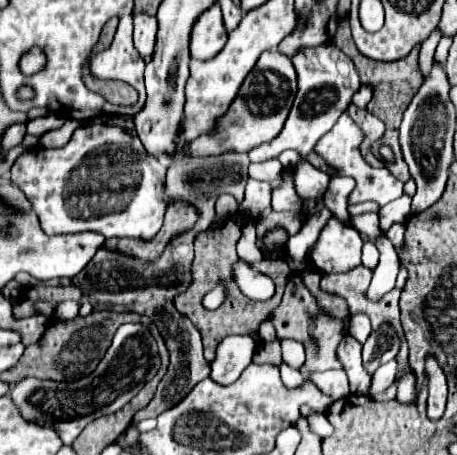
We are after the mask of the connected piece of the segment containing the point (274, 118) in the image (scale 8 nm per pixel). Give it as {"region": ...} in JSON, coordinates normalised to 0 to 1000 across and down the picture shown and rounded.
{"region":[[[575,114],[549,163],[536,171],[505,237],[479,264],[475,290],[435,299],[405,330],[400,330],[405,321],[400,295],[392,295],[387,330],[409,343],[479,343],[492,334],[532,334],[532,330],[540,334],[575,312],[589,312],[619,286],[646,207],[650,207],[650,163],[637,132],[611,114]]]}

